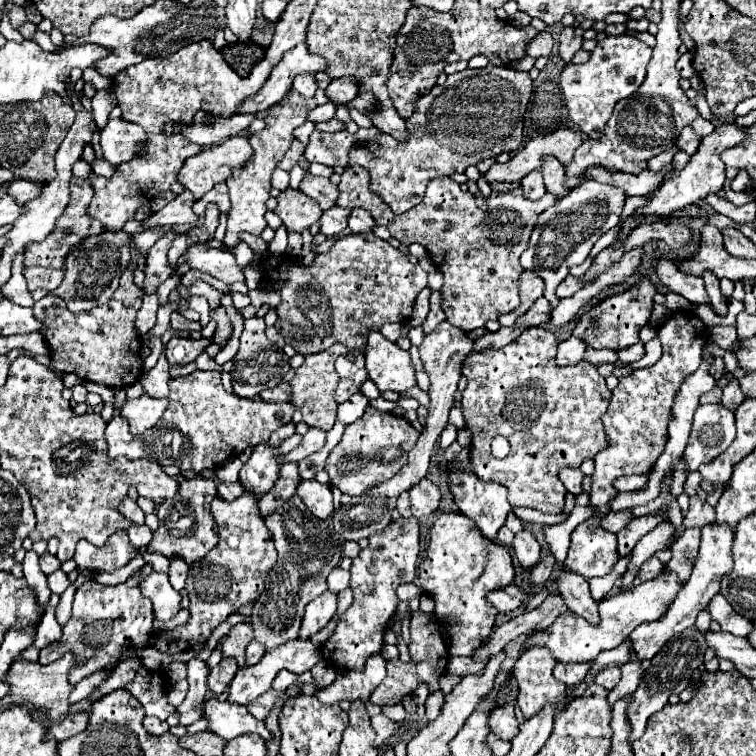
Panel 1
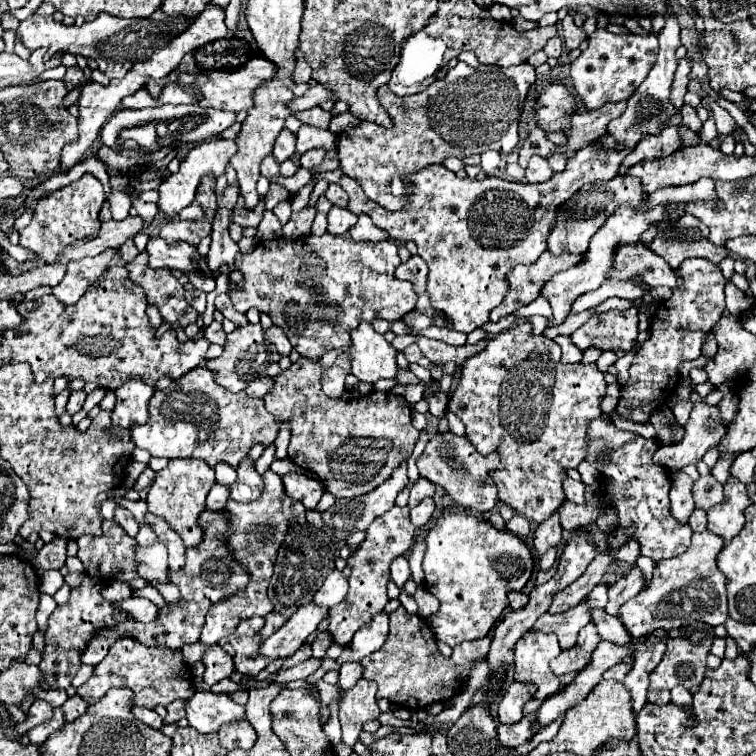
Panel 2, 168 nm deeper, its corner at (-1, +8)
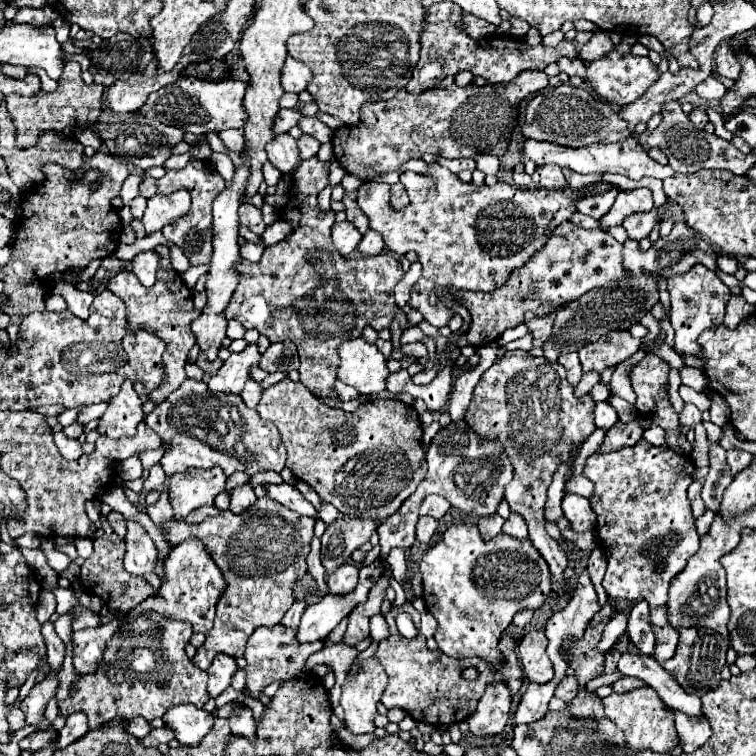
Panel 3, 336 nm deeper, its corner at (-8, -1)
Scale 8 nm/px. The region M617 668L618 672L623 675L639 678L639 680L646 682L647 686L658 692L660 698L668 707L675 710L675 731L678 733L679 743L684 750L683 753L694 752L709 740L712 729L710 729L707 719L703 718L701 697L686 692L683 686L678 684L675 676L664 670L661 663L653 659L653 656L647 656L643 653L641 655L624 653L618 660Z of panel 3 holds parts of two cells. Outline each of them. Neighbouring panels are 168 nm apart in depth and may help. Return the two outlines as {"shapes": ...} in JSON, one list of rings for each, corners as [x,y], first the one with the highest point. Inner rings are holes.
{"shapes":[[[[624,653],[617,668],[621,674],[639,678],[654,688],[671,709],[686,714],[690,719],[703,718],[701,697],[686,692],[675,676],[664,670],[653,656]]],[[[675,711],[675,731],[678,733],[683,753],[691,753],[701,748],[712,734],[707,719],[690,719],[678,711]]]]}

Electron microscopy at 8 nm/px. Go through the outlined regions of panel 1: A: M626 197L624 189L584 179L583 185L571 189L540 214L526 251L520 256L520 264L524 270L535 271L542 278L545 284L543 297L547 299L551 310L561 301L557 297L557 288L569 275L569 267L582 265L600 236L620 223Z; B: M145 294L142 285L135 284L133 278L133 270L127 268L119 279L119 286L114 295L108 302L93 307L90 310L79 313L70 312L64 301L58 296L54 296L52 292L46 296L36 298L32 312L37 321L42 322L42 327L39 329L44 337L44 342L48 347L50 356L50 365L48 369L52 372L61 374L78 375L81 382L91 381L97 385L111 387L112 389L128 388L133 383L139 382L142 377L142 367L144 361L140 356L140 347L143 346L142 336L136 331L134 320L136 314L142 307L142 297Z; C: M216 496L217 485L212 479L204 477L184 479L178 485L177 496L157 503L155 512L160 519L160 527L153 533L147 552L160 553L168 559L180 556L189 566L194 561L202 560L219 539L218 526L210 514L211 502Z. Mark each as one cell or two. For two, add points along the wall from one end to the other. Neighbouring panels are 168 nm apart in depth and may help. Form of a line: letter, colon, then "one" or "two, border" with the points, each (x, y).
A: one
B: one
C: one

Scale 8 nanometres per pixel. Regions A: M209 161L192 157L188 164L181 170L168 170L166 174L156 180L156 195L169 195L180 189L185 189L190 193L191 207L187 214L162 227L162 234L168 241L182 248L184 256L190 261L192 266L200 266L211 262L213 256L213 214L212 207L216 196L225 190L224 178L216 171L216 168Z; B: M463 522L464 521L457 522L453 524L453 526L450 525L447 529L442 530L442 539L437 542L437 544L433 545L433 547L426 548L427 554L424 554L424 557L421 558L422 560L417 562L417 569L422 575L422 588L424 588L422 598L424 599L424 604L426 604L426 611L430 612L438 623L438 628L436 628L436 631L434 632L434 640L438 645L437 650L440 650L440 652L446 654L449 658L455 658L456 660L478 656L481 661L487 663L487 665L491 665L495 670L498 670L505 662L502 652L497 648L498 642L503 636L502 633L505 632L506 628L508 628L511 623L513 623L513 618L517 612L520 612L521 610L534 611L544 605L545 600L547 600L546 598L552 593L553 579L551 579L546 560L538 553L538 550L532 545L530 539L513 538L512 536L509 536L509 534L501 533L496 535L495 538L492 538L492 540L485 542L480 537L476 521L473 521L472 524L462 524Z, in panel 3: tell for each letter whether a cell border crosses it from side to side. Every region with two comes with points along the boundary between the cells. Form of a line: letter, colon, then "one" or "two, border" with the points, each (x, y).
A: one
B: one

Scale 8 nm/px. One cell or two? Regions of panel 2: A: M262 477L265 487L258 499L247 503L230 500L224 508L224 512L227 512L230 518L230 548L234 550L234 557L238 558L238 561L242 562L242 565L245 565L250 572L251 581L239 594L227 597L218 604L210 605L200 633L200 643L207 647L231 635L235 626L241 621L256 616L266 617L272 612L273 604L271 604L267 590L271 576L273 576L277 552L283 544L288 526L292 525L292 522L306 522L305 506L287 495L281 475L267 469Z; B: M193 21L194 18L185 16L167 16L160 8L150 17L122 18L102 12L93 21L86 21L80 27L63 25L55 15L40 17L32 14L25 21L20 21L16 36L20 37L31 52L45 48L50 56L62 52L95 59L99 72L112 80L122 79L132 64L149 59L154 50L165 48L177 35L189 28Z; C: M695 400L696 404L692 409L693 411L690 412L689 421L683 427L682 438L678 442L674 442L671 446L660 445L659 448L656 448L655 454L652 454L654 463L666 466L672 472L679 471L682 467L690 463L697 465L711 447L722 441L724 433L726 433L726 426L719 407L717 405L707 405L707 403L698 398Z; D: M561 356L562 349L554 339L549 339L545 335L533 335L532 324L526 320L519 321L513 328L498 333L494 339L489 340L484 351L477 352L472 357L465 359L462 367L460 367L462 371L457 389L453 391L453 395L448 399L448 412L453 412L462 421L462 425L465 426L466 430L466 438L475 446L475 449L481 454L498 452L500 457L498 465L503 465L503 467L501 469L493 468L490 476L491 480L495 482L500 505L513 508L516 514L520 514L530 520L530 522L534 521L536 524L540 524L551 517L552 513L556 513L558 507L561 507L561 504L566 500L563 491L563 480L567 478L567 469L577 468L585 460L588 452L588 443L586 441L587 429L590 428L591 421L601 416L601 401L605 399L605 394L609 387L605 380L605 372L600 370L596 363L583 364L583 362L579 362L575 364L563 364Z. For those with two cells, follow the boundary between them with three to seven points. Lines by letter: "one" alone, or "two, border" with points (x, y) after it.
A: one
B: one
C: one
D: one

